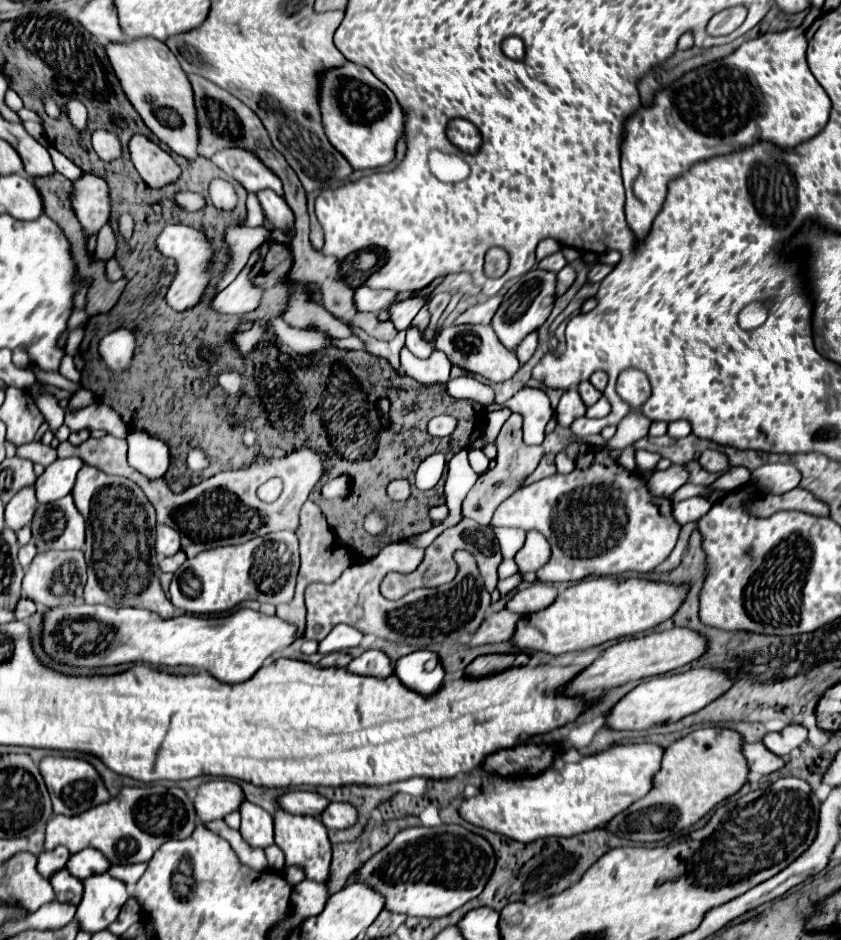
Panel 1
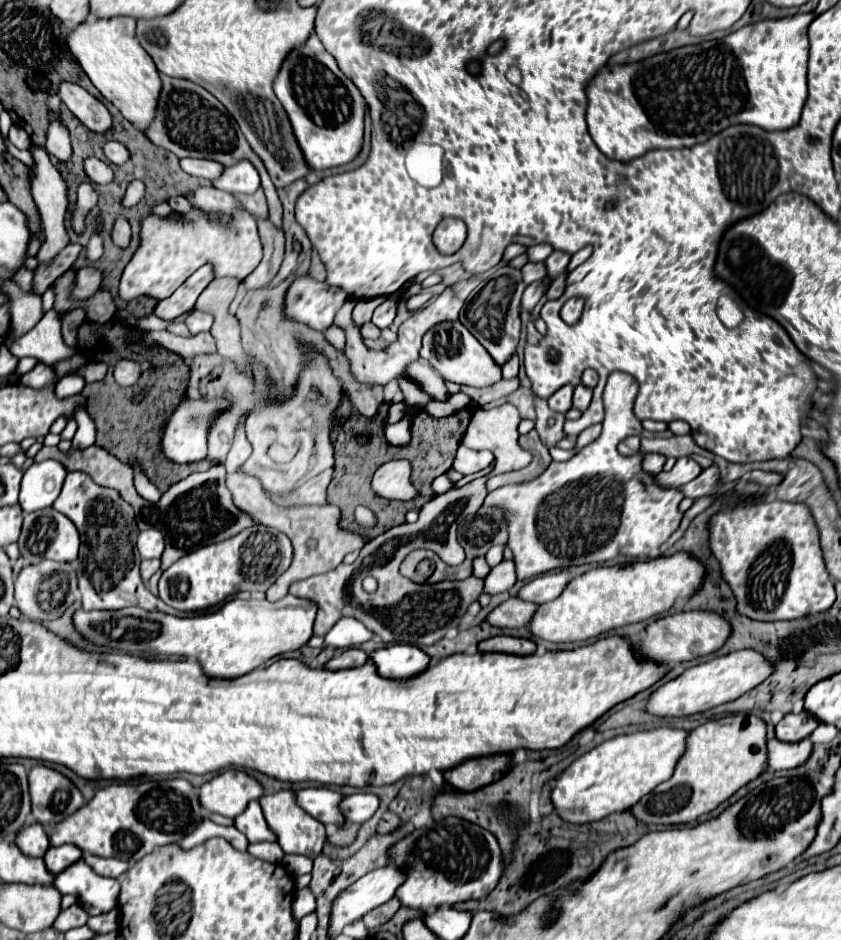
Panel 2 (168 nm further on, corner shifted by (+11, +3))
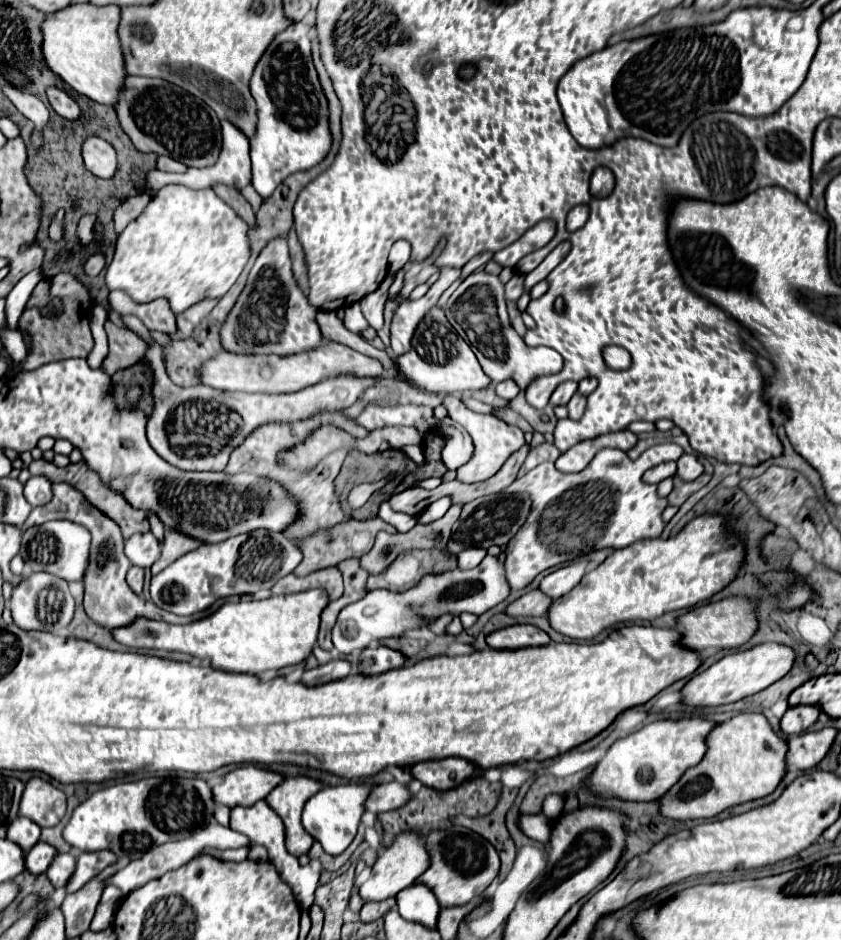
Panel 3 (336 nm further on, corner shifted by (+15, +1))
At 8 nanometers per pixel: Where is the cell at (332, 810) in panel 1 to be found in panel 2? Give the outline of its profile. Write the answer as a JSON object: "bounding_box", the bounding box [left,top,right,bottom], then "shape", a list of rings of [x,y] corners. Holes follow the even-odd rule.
{"bounding_box":[341,793,379,823],"shape":[[[373,793],[349,795],[349,797],[343,799],[341,809],[345,811],[347,821],[351,821],[351,823],[365,823],[379,809],[379,797],[373,795]]]}

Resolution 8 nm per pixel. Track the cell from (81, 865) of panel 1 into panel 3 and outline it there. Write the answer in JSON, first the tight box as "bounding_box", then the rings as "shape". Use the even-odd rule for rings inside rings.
{"bounding_box":[25,841,57,873],"shape":[[[39,841],[31,851],[25,853],[27,871],[31,871],[31,873],[45,873],[55,857],[57,857],[57,849],[53,849],[53,845],[49,845],[49,843]]]}

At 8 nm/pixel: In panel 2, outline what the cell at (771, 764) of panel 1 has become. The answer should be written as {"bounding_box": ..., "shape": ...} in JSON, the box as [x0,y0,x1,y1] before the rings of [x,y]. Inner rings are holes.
{"bounding_box":[767,739,813,771],"shape":[[[769,739],[767,749],[769,749],[769,767],[773,771],[779,771],[779,769],[793,769],[803,765],[813,751],[813,743],[809,739],[797,743]]]}

